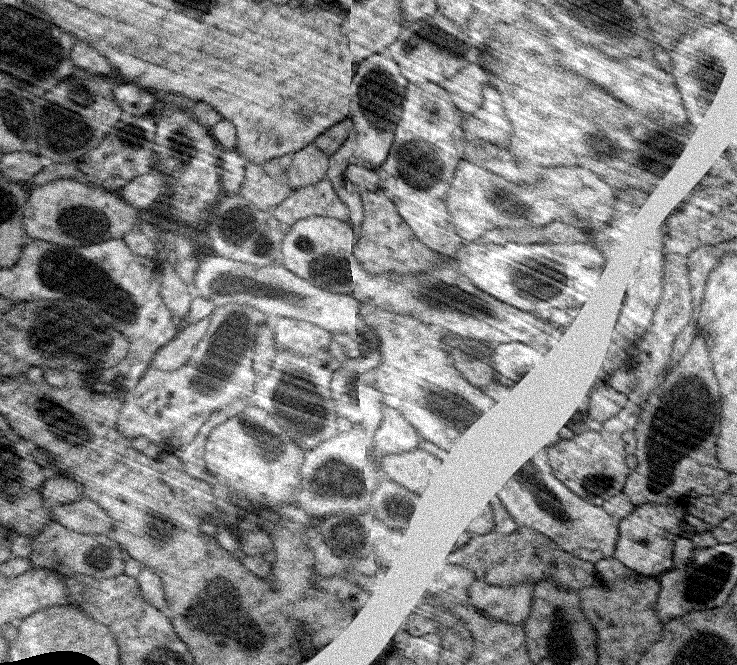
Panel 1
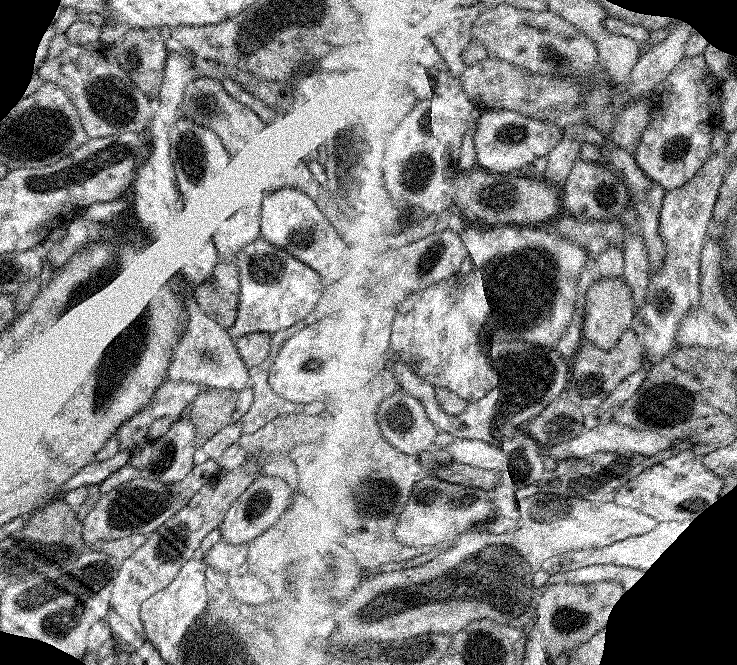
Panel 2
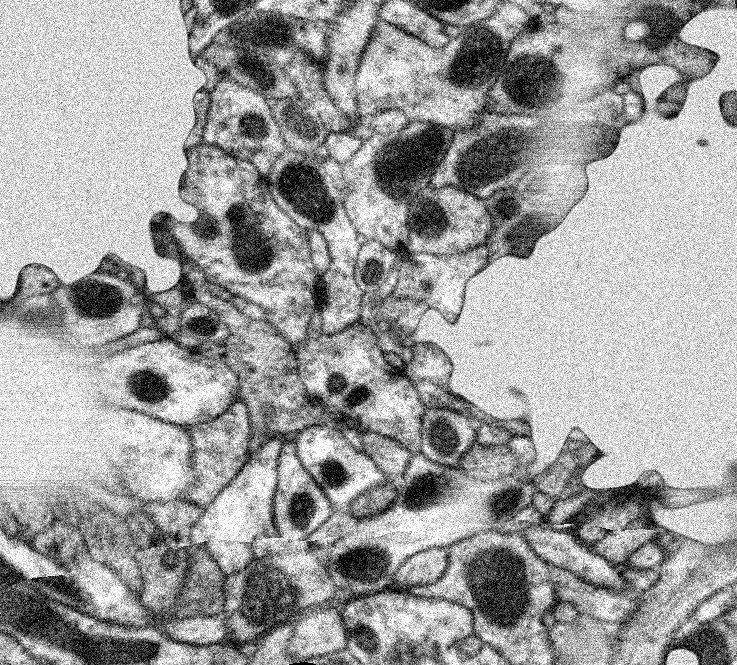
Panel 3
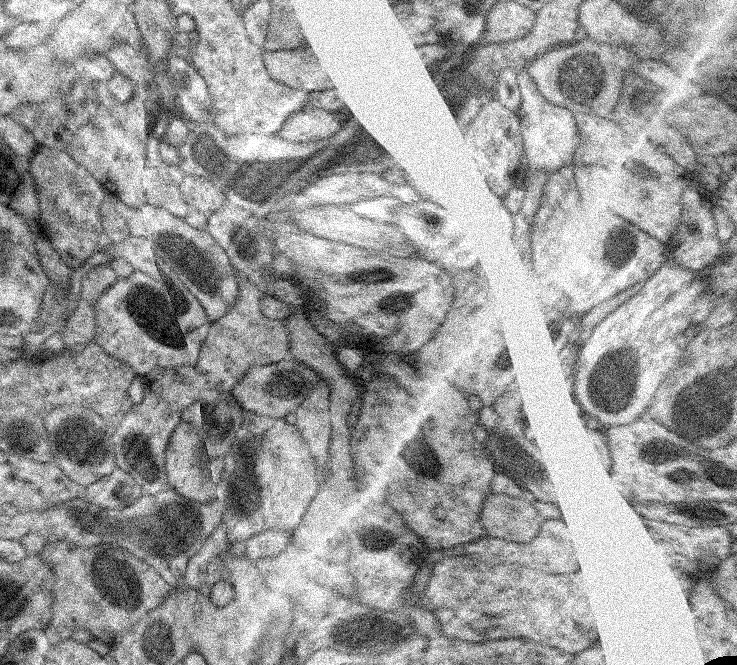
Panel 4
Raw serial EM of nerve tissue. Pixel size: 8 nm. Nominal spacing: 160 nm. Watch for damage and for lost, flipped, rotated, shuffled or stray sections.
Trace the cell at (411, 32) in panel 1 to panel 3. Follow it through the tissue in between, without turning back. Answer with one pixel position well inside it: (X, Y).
(429, 498)

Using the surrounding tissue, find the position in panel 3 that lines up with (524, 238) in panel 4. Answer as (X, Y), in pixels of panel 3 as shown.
(268, 423)

